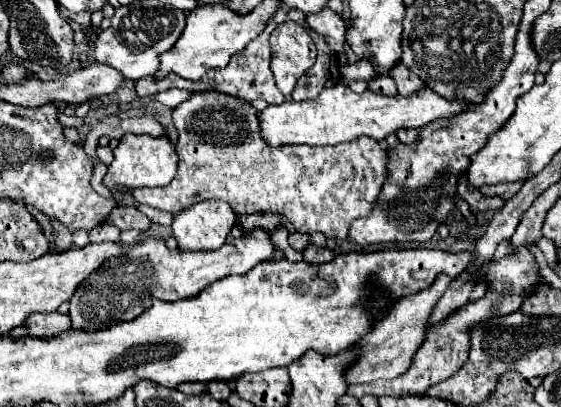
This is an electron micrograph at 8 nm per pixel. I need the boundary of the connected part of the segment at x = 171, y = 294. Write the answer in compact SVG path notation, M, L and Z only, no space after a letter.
M252 229L234 243L224 243L220 251L170 251L160 237L146 237L144 241L126 249L124 255L106 259L100 269L96 269L70 299L70 317L74 329L104 329L120 321L132 321L142 311L146 311L154 299L178 301L192 299L196 293L204 291L208 285L232 275L246 273L262 261L274 257L278 247L266 229Z

